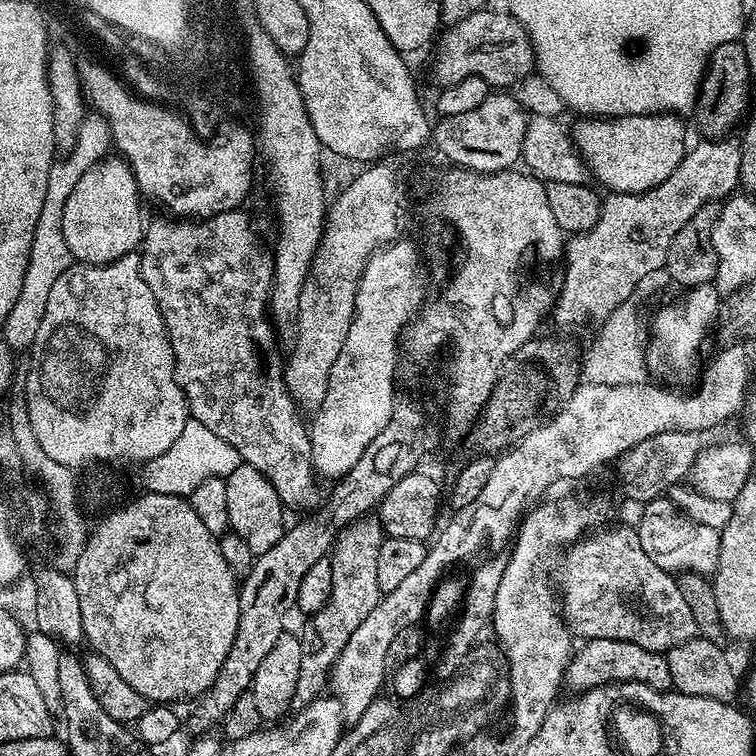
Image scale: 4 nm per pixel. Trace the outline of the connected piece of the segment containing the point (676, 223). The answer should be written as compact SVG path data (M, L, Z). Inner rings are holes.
M704 138L701 139L701 141L701 144L693 143L691 147L689 147L682 158L682 162L676 167L674 174L670 174L670 178L666 178L666 182L654 186L648 192L622 192L619 194L605 195L600 206L600 217L595 226L593 226L590 231L584 233L584 235L572 236L571 239L567 241L562 264L562 269L564 268L564 285L559 285L558 295L554 305L554 320L556 316L556 324L558 327L584 328L587 324L594 324L594 326L602 325L604 320L610 318L612 311L635 297L636 287L639 289L648 275L661 271L661 269L667 265L670 246L674 242L678 230L682 230L682 226L686 226L686 222L690 222L690 218L694 218L694 214L698 214L698 210L702 210L702 206L723 201L737 191L740 183L740 167L742 166L740 144L737 143L737 141L732 141L732 138Z

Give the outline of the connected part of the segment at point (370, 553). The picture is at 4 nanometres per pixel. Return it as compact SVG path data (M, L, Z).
M376 518L355 520L337 535L330 553L334 570L334 590L330 592L330 602L307 621L308 629L299 633L302 666L298 669L297 705L311 704L329 687L329 676L343 647L349 642L354 630L378 606L382 595L378 586L378 554L384 539L384 527Z

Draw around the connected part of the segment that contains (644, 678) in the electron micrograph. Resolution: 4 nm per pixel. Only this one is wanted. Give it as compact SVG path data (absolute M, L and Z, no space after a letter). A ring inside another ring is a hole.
M598 638L581 643L575 649L564 672L564 684L572 694L588 692L591 688L605 688L608 684L645 684L659 692L666 692L672 688L672 679L665 653L646 650L646 646L634 646L634 642Z

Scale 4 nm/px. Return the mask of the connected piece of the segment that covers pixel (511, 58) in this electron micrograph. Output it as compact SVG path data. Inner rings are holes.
M507 10L488 11L474 12L447 29L444 49L436 56L436 76L441 80L441 85L457 84L462 82L462 78L480 76L493 89L508 90L511 84L519 85L533 75L536 52L532 49L532 39L522 22L514 19Z

